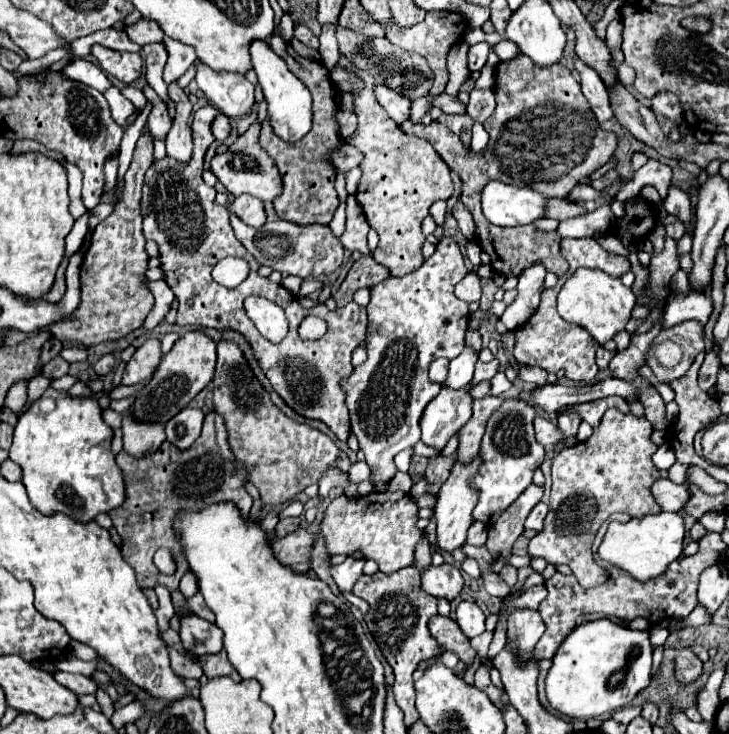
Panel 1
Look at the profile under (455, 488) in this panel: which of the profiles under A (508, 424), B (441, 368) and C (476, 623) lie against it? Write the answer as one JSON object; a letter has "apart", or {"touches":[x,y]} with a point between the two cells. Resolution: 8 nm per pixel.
{"A":{"touches":[476,487]},"B":"apart","C":"apart"}

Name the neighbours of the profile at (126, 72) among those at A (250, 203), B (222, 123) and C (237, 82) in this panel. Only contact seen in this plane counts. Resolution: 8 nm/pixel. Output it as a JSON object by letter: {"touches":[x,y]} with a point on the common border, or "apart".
{"A":"apart","B":"apart","C":"apart"}

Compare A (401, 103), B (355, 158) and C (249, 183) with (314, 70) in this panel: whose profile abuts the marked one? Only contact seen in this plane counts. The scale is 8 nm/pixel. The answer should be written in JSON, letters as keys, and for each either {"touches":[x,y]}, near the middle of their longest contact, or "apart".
{"A":"apart","B":{"touches":[332,159]},"C":{"touches":[277,169]}}

